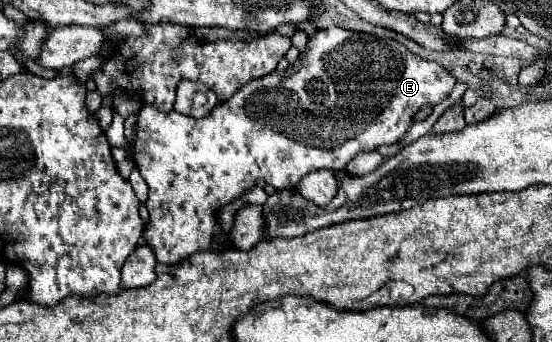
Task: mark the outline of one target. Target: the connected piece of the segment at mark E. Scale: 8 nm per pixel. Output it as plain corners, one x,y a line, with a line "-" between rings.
328,27
328,29
318,29
308,37
308,45
304,49
304,53
300,53
300,57
296,59
296,63
288,65
286,71
272,71
256,81
250,81
248,85
242,85
230,99
220,101
216,105
216,109
212,109
212,113
208,113
202,119
194,119
194,117
184,117
182,113
170,111
164,113
152,105
142,105
140,109
140,121
138,121
138,129
136,129
136,145
132,147
132,159
136,161
136,167
140,169
140,175
144,177
144,181
148,183
148,213
150,213
150,223
146,227
146,241
148,245
154,249
158,263
166,263
172,265
176,261
182,261
184,257
198,253
198,251
222,251
226,249
228,243
228,235
222,233
222,229
216,223
216,211
234,201
238,195
242,195
246,189
250,189
258,179
264,179
268,185
272,185
276,191
284,191
284,189
294,189
300,181
300,177
304,177
310,171
316,169
336,169
342,171
344,165
358,153
362,151
372,151
378,145
394,145
398,143
410,129
410,125
414,123
414,115
422,105
438,105
440,101
444,101
450,91
456,85
456,77
452,77
452,73
448,73
448,69
444,69
440,63
436,61
428,61
422,59
420,55
410,53
402,43
398,41
390,41
386,43
386,47
378,45
376,51
362,43
362,41
354,41
354,31
342,29
342,27

